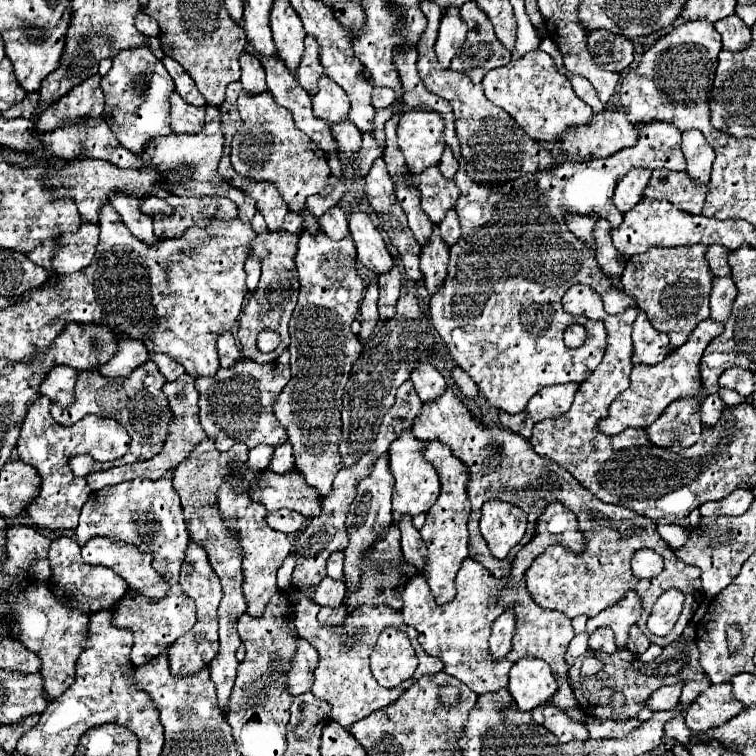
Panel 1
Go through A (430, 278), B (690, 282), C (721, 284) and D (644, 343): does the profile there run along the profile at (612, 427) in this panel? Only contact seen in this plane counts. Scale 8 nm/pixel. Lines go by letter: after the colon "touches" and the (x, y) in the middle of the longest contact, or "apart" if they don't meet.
A: apart
B: touches (690, 334)
C: touches (717, 321)
D: touches (652, 364)

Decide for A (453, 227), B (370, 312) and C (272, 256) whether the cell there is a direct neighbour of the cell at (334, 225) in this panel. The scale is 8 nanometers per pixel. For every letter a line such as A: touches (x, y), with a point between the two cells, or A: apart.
A: apart
B: apart
C: apart

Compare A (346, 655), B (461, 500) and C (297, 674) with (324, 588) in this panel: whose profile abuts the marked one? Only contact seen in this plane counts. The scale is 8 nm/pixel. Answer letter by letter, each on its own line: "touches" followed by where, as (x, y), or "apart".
A: touches (316, 602)
B: apart
C: apart

